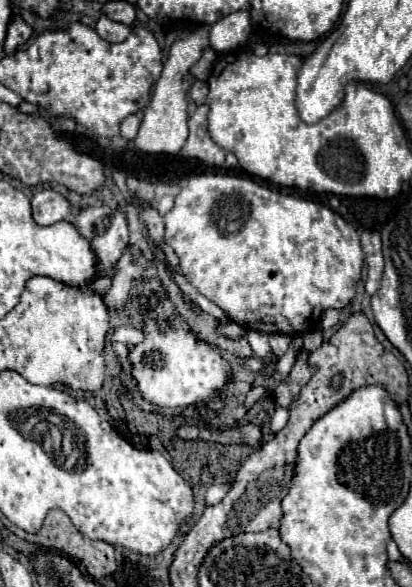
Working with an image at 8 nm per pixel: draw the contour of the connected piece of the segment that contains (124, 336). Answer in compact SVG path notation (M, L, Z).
M128 325L128 327L116 327L110 331L108 335L108 341L110 343L126 343L126 345L134 345L134 343L140 343L144 339L142 331Z

